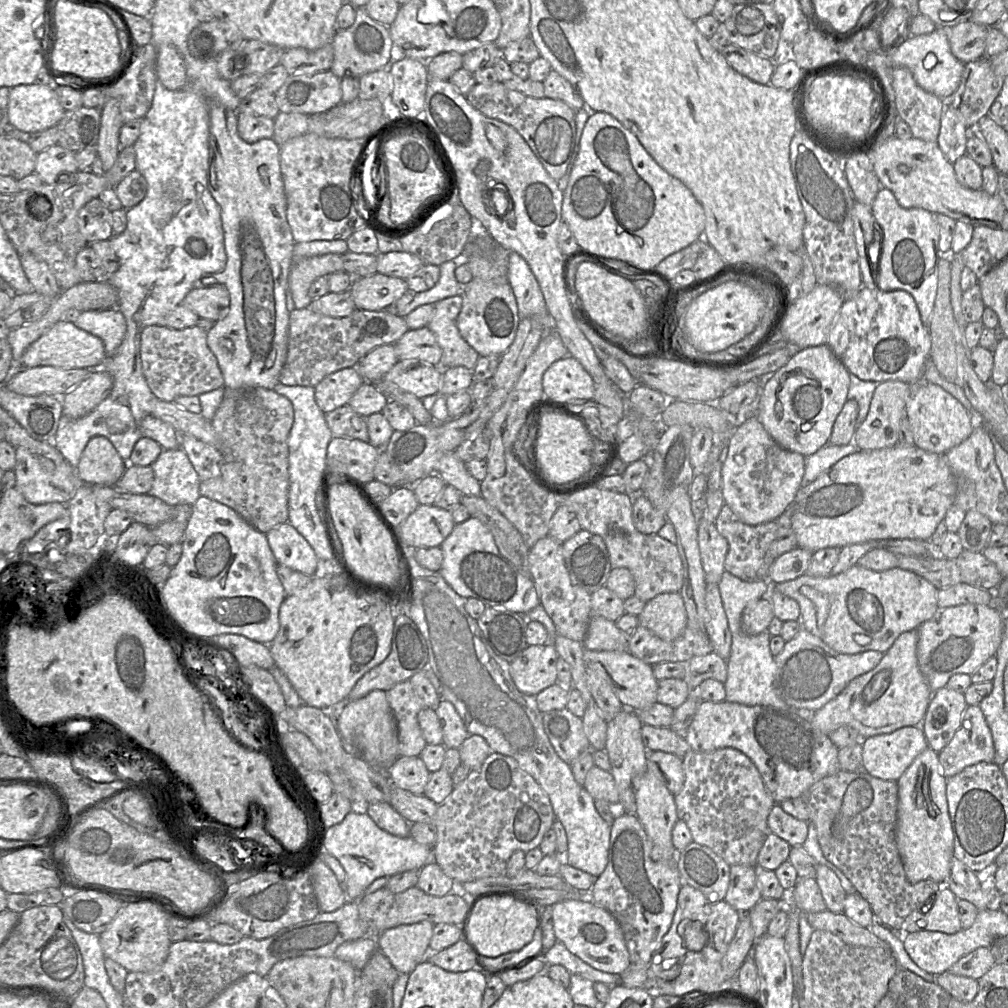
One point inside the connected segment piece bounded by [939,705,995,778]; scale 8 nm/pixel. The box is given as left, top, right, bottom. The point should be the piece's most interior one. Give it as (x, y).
(972, 743)

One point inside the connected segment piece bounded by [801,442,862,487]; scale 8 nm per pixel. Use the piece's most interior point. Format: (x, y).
(815, 464)

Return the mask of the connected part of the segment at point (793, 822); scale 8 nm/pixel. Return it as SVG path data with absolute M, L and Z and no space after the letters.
M775 804L768 816L769 832L785 840L791 847L802 846L808 836L807 821L799 820Z

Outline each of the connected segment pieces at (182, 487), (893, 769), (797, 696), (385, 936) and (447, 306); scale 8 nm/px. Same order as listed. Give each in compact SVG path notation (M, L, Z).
M181 447L173 450L163 449L150 466L154 472L154 482L149 495L173 506L193 506L201 496L199 476Z
M915 726L871 736L864 739L862 768L874 777L897 781L927 747L924 732Z
M802 627L793 639L785 642L783 650L774 657L777 666L774 677L774 691L786 705L817 711L841 693L854 678L874 669L880 663L883 655L884 653L876 650L868 650L857 654L838 653L819 637Z
M424 920L387 929L377 936L378 948L389 959L398 973L411 974L420 962L427 960L433 927L433 923Z
M456 295L434 303L433 316L427 327L433 332L442 349L440 368L463 366L474 370L480 357L463 339L457 328L462 302L462 296Z

